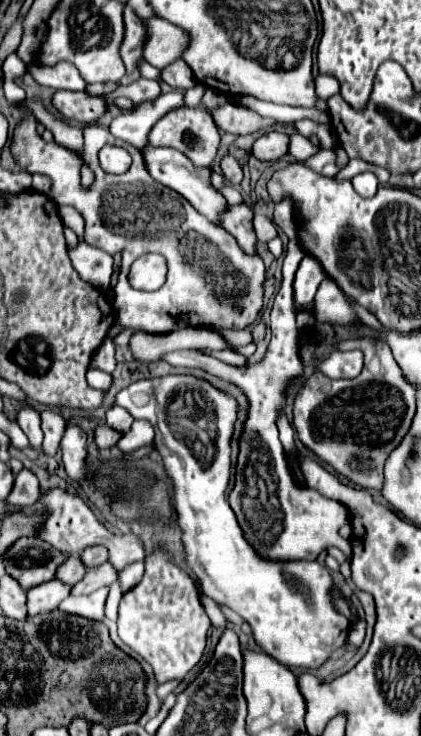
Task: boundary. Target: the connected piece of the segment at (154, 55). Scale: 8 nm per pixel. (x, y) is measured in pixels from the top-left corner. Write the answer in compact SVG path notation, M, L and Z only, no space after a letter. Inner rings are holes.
M147 19L147 41L145 41L145 61L153 67L167 67L169 63L181 59L181 51L189 47L189 35L165 19Z

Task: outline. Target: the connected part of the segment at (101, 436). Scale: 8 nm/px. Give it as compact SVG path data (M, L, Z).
M107 423L95 427L95 443L115 443L115 441L119 441L121 437L123 437L123 433L109 429Z

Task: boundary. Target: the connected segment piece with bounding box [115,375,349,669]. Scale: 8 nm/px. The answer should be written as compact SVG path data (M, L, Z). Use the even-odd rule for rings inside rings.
M167 375L167 377L159 377L159 379L143 379L143 381L135 381L131 383L129 387L121 389L117 395L115 395L115 401L117 405L125 407L135 419L147 419L153 423L155 427L155 447L157 451L161 453L163 461L165 461L165 467L167 467L167 473L169 477L173 479L173 485L175 485L175 507L177 507L177 513L179 513L179 525L183 527L183 543L185 543L185 551L187 551L187 565L193 569L193 573L199 577L201 581L201 589L207 597L211 597L213 601L217 601L219 605L227 605L231 607L237 615L241 615L249 625L251 625L251 631L253 631L253 637L257 641L257 645L269 653L271 657L279 659L279 663L287 665L287 667L301 667L301 669L319 669L333 653L333 649L339 649L345 639L347 639L347 633L349 633L349 619L343 617L341 613L335 611L333 603L331 603L331 587L333 587L333 579L331 579L331 573L325 565L319 565L317 561L273 561L273 559L263 559L261 555L257 555L257 551L253 551L253 547L247 543L247 539L243 537L243 531L235 519L235 513L233 509L229 507L227 503L227 495L225 495L225 489L229 485L229 475L231 475L231 461L229 461L229 455L231 455L231 445L229 445L229 439L231 439L231 433L233 433L233 425L235 425L235 419L237 419L237 401L217 389L213 389L207 381L203 379L197 379L197 377L191 377L191 375Z

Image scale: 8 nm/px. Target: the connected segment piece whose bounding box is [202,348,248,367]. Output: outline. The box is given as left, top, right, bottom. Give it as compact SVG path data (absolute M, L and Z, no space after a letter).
M205 348L205 349L202 349L202 351L205 354L218 358L219 360L227 364L235 365L238 367L243 366L248 362L245 357L239 357L239 354L235 353L234 351L230 349L225 349L222 351L214 351L214 350Z

